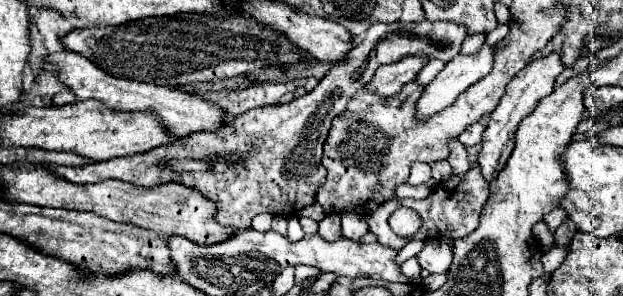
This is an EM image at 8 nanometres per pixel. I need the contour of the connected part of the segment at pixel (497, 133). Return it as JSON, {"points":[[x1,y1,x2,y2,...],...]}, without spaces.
{"points":[[551,52,549,56,541,56,537,60,531,60,507,86,507,92,503,94,501,102,497,104,497,108,491,112,491,120,487,130,483,132,483,142,481,142,481,152,477,156,477,164,481,168,481,174,485,180,495,180,497,174,503,170,507,158,513,152,513,144,515,144,515,132,521,124,521,120,525,116,529,116,539,100,543,100,545,96,549,96,549,92,553,92,555,86,555,78,565,70,563,64,563,54,559,52]]}

